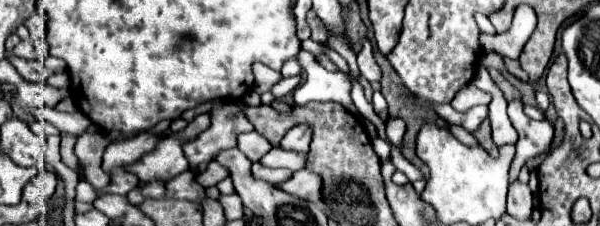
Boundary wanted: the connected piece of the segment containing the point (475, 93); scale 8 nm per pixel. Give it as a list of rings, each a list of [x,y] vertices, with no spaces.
[[[465,85],[457,95],[455,95],[455,99],[451,101],[451,107],[455,109],[455,111],[461,111],[461,113],[465,113],[465,111],[469,111],[471,107],[475,107],[475,105],[489,105],[491,103],[491,95],[489,93],[485,93],[485,91],[481,91],[481,89],[477,89],[475,85]]]

